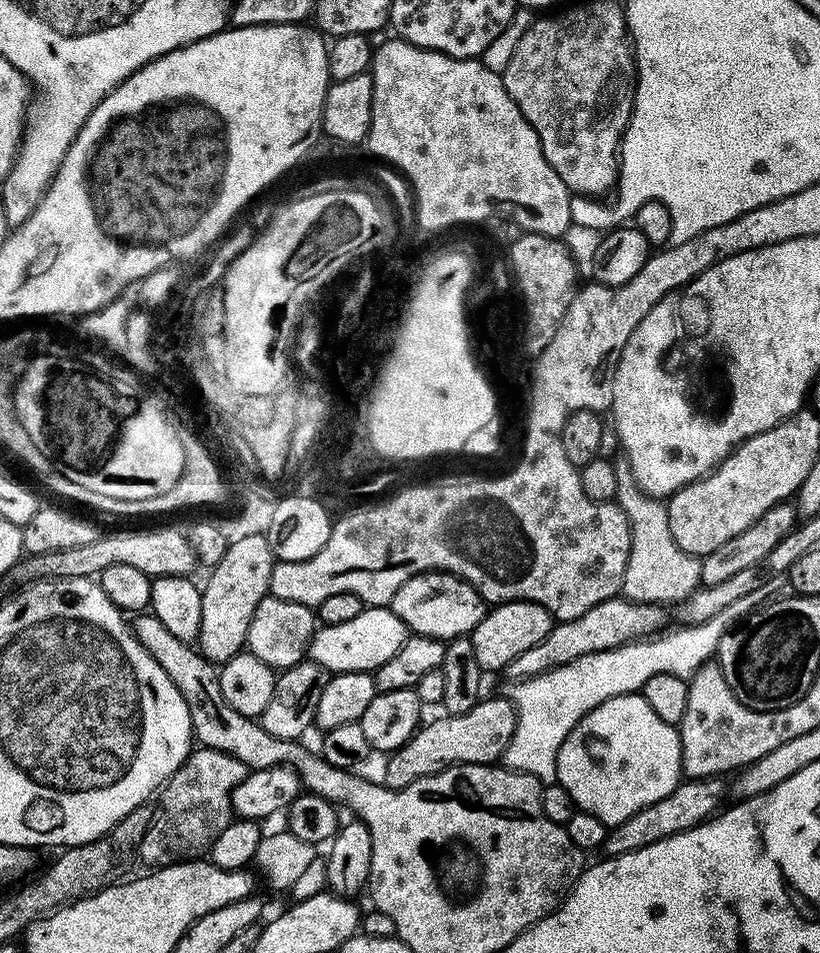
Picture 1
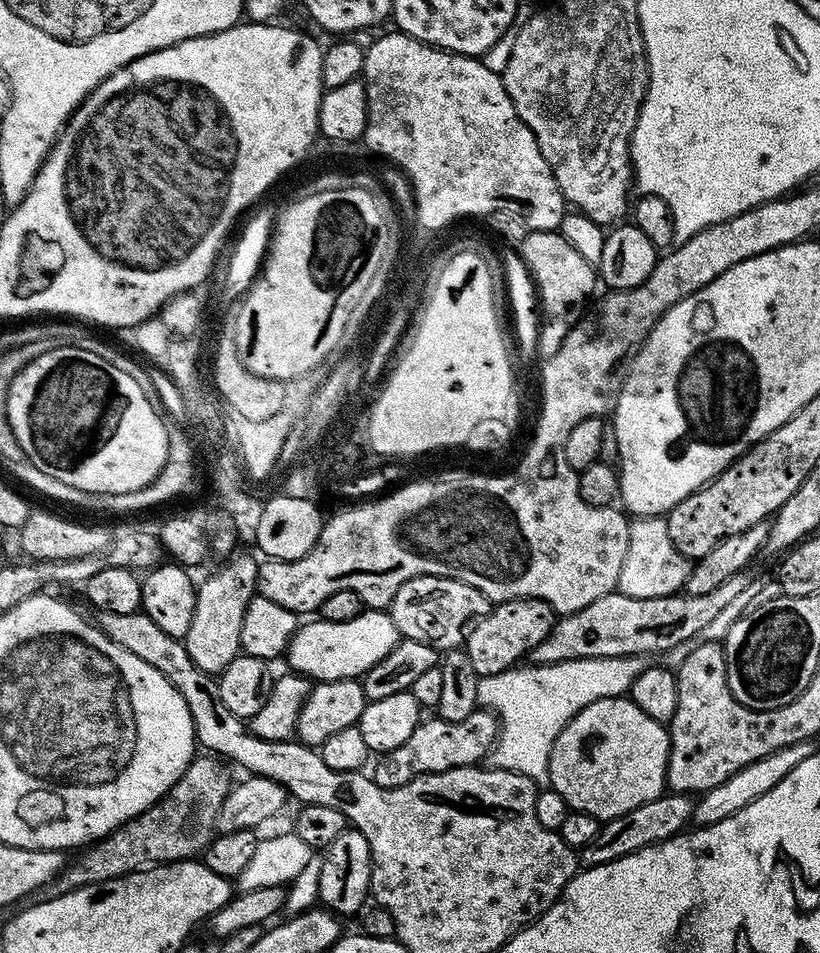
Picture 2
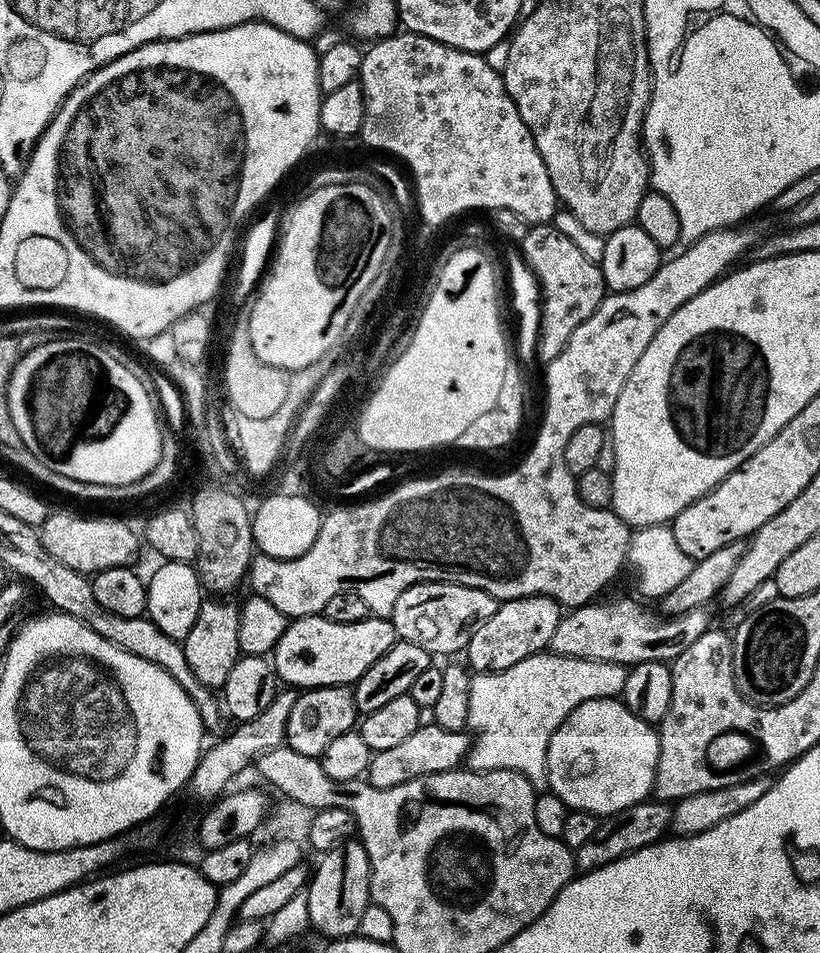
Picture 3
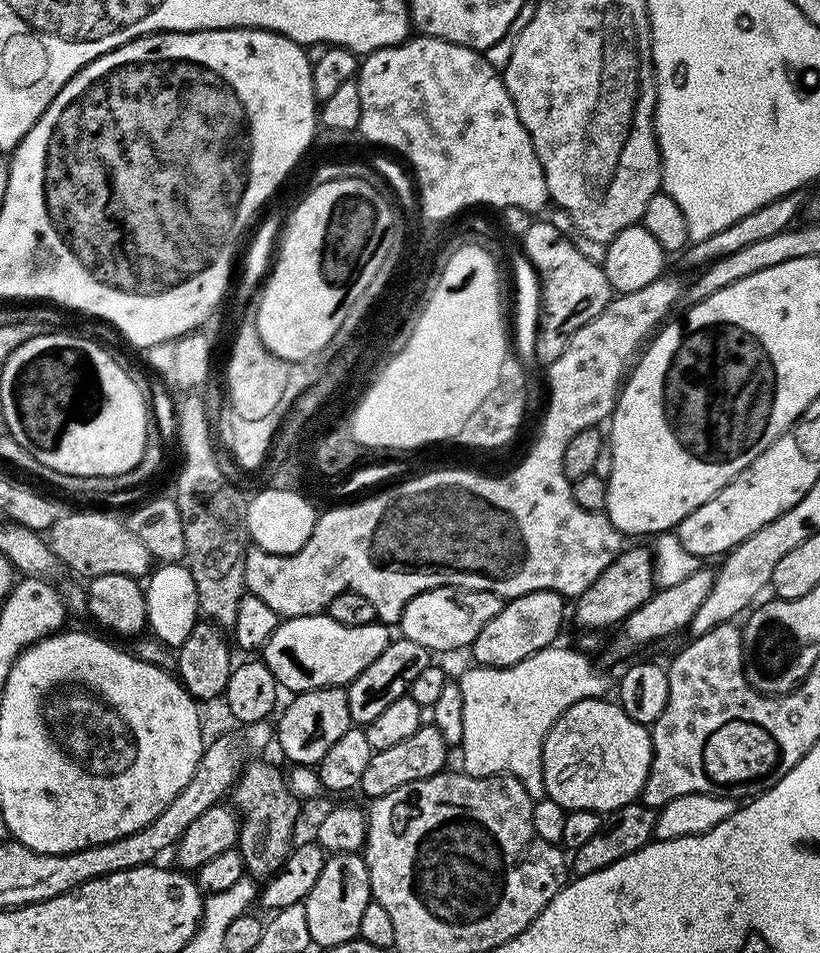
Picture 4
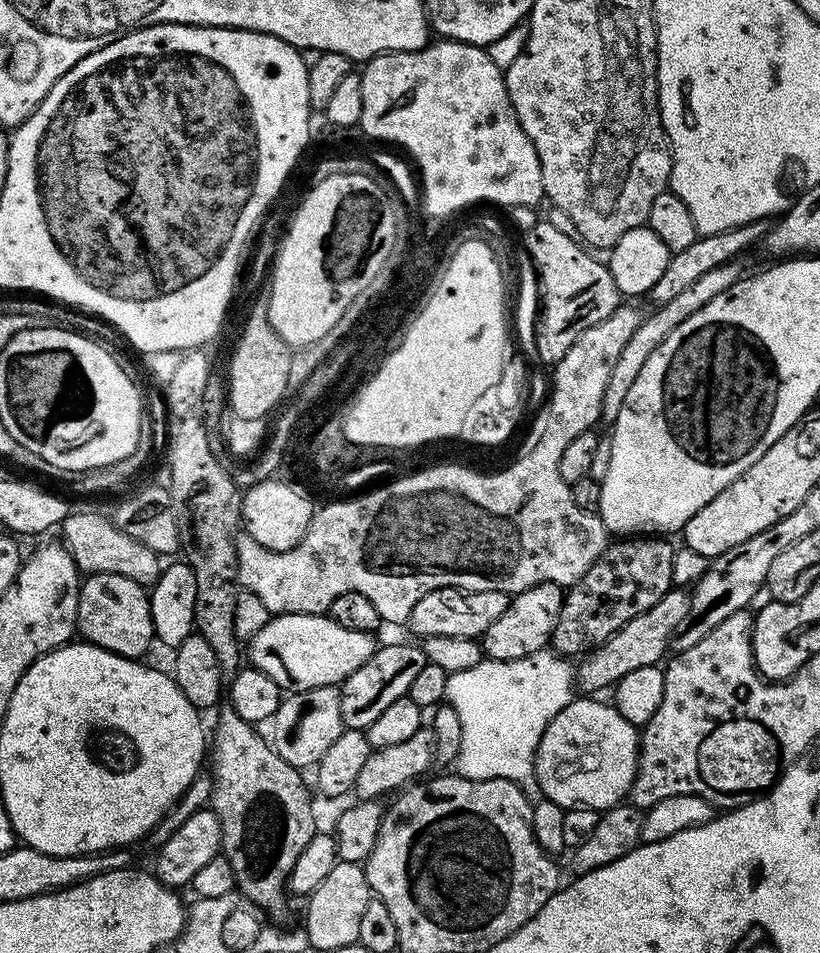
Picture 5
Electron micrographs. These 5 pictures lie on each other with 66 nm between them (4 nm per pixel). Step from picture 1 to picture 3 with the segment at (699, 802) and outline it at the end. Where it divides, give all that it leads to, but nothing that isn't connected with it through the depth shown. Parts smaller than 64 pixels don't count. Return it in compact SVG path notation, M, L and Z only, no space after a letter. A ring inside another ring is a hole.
M649 798L641 804L630 806L613 816L601 819L598 830L581 848L575 849L574 868L577 873L593 872L602 866L610 866L610 862L618 862L631 852L642 850L651 844L659 844L669 835L672 827L672 804L663 800Z

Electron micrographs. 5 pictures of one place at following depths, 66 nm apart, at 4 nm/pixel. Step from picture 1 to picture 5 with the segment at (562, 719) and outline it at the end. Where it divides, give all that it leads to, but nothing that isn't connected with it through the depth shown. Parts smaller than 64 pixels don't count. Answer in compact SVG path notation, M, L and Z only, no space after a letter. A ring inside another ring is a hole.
M551 650L535 652L517 660L489 660L482 658L470 670L449 672L446 700L462 722L462 750L454 765L459 775L471 780L502 778L518 785L530 802L541 799L536 781L536 751L546 726L574 699L574 664Z

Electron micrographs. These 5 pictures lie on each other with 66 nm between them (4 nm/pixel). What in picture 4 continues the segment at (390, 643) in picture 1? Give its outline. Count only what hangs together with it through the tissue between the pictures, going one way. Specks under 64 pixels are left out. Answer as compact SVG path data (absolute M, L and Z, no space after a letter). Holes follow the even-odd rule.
M326 614L284 618L265 642L262 659L274 674L277 685L281 689L289 688L292 694L315 688L346 686L358 678L358 674L362 674L362 670L366 670L382 650L386 650L390 642L388 632L389 625L379 622L347 628Z

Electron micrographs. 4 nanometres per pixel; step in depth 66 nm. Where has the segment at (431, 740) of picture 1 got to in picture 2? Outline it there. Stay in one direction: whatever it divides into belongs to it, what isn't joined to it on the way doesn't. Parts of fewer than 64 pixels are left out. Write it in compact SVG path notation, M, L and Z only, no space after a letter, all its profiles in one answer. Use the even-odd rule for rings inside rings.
M477 710L470 714L470 718L462 718L462 722L450 722L439 718L421 719L419 726L397 746L395 750L379 753L376 769L370 772L372 780L383 788L397 788L406 786L419 776L438 774L455 768L471 768L479 765L480 760L489 755L495 748L500 735L500 721L495 712Z

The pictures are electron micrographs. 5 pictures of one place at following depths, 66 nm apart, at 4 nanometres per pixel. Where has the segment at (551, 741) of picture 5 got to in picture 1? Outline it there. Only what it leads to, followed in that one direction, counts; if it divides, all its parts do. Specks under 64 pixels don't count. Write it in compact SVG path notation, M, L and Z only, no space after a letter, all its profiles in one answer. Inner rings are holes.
M627 692L621 696L602 702L590 714L586 714L566 734L566 742L556 751L555 783L564 787L566 794L576 804L579 811L594 814L598 822L609 828L618 826L630 818L630 814L638 814L646 806L654 806L654 802L662 802L670 790L674 790L682 782L680 767L680 734L677 725L662 722L650 702L640 692Z

